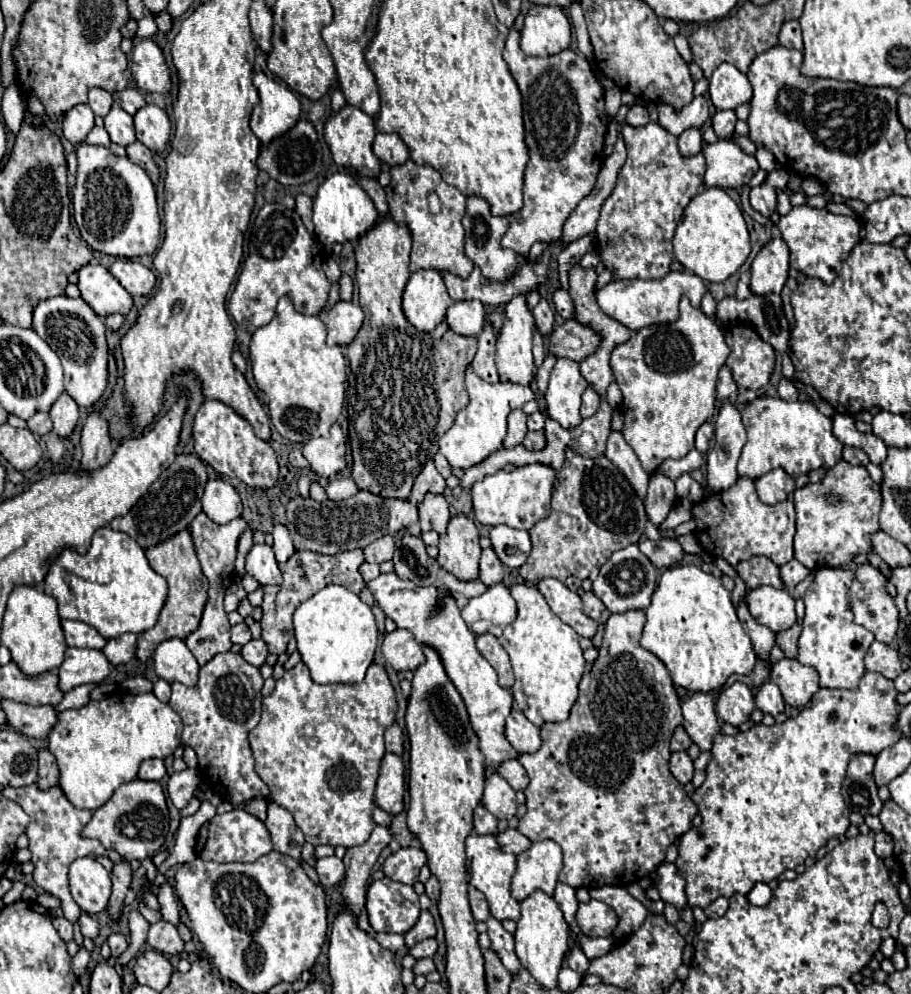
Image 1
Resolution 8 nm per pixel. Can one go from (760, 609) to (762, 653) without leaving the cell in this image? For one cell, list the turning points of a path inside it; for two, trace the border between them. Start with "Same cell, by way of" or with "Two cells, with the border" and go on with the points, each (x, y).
Two cells, with the border (744, 600), (753, 619), (757, 623), (769, 627), (776, 634)

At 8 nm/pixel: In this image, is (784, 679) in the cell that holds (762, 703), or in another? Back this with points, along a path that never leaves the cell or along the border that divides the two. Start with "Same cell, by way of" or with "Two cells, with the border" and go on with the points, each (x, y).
Two cells, with the border (769, 679), (781, 690), (788, 708)

